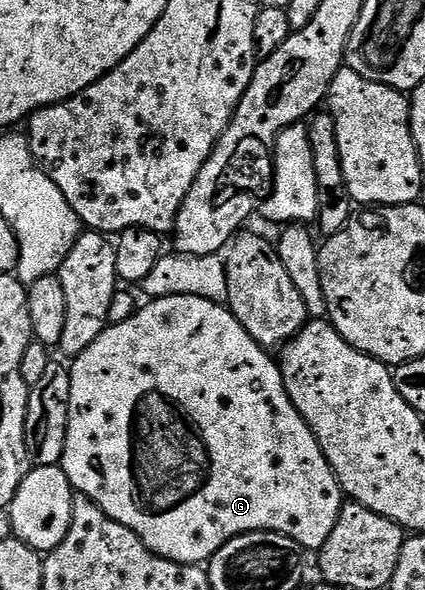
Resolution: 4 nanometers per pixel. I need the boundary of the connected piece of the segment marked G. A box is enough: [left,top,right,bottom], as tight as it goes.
[61,296,344,565]

